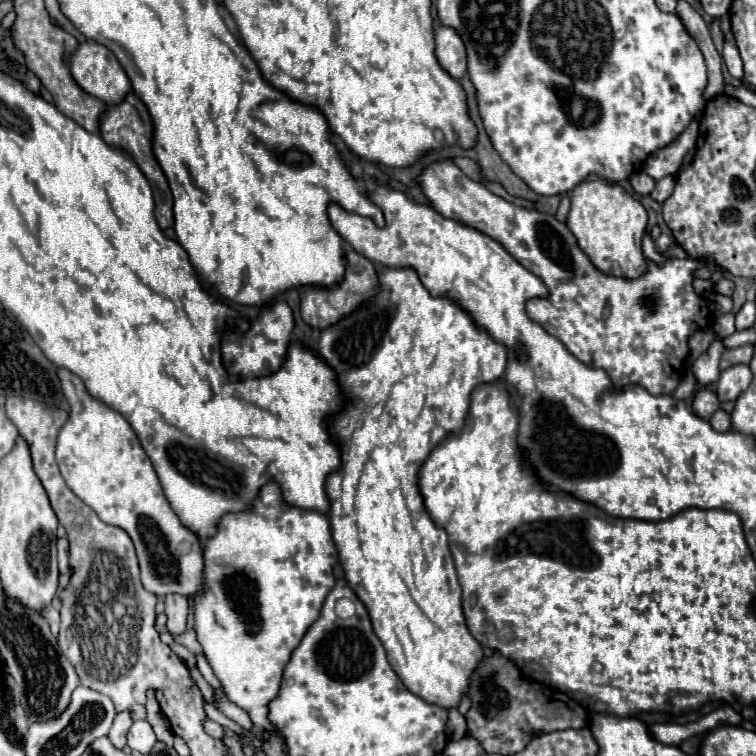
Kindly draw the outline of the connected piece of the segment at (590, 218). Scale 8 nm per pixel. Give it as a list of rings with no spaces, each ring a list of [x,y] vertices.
[[[590,176],[584,184],[576,186],[570,194],[572,208],[566,226],[578,240],[578,246],[588,254],[590,262],[604,274],[616,278],[640,278],[648,268],[642,254],[642,238],[646,234],[648,214],[644,206],[632,198],[624,188]]]

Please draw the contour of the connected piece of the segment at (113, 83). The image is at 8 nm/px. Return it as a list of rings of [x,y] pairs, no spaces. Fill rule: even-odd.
[[[92,40],[80,42],[78,48],[72,52],[70,72],[72,72],[72,78],[76,80],[76,84],[78,84],[84,92],[100,98],[104,104],[118,104],[118,102],[122,102],[122,98],[132,90],[130,80],[128,80],[126,72],[122,70],[120,62],[116,60],[116,56],[112,54],[112,50],[108,50],[104,44],[92,42]]]

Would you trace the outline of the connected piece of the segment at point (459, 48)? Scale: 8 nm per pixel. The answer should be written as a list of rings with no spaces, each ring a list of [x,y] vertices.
[[[446,26],[436,30],[436,58],[452,78],[460,80],[466,74],[466,50],[456,30]]]

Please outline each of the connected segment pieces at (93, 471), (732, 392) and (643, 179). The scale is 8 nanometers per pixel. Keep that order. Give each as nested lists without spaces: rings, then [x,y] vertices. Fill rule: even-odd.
[[[58,368],[58,378],[70,404],[70,418],[62,426],[56,446],[62,478],[104,522],[128,532],[136,546],[142,584],[148,592],[158,598],[166,598],[168,594],[194,598],[204,588],[202,546],[198,538],[180,524],[164,498],[154,466],[142,450],[134,430],[118,412],[94,400],[76,374]],[[180,544],[190,544],[190,548],[180,550]]]
[[[738,364],[738,366],[726,368],[720,374],[720,380],[718,380],[718,388],[716,388],[718,400],[720,402],[736,400],[742,392],[748,390],[750,382],[752,382],[752,370],[750,370],[750,366]]]
[[[636,172],[636,174],[630,176],[630,186],[632,186],[632,190],[634,190],[636,194],[648,196],[648,194],[654,190],[654,184],[656,184],[656,182],[654,182],[648,174],[644,174],[644,172]]]

